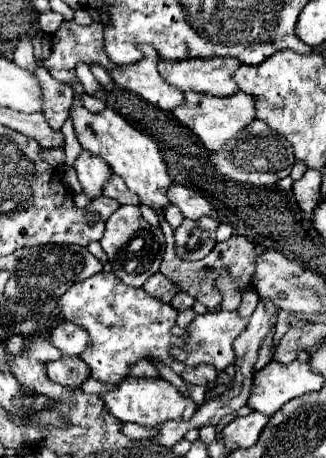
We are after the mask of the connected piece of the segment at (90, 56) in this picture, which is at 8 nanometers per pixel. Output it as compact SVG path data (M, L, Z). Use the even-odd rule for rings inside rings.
M64 22L62 28L52 36L52 42L54 42L54 48L52 48L52 56L46 58L44 62L40 62L44 68L48 68L48 72L60 80L60 82L66 82L66 84L74 84L76 80L76 72L74 72L74 66L78 62L86 62L86 64L92 64L92 62L98 62L102 68L110 70L114 68L114 64L110 62L110 58L106 56L106 50L104 50L104 24L102 22L94 22L92 26L78 26L76 22Z

